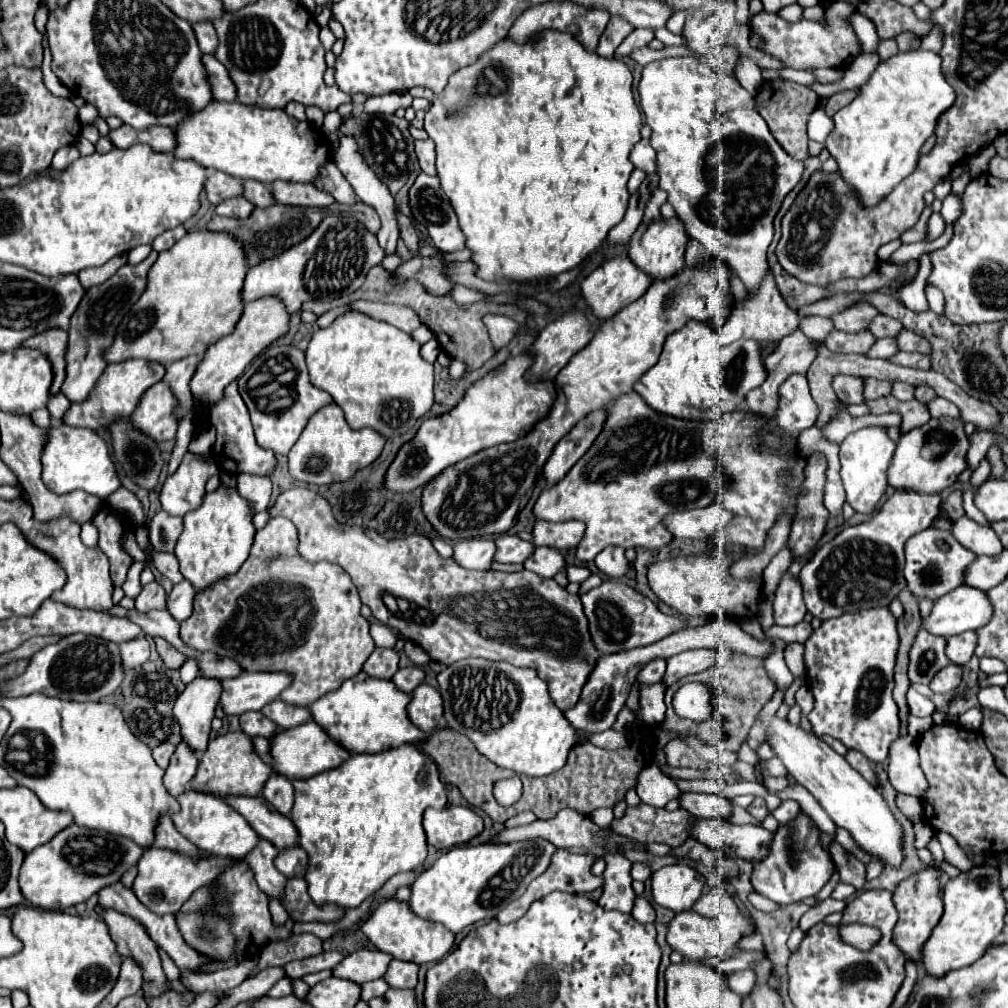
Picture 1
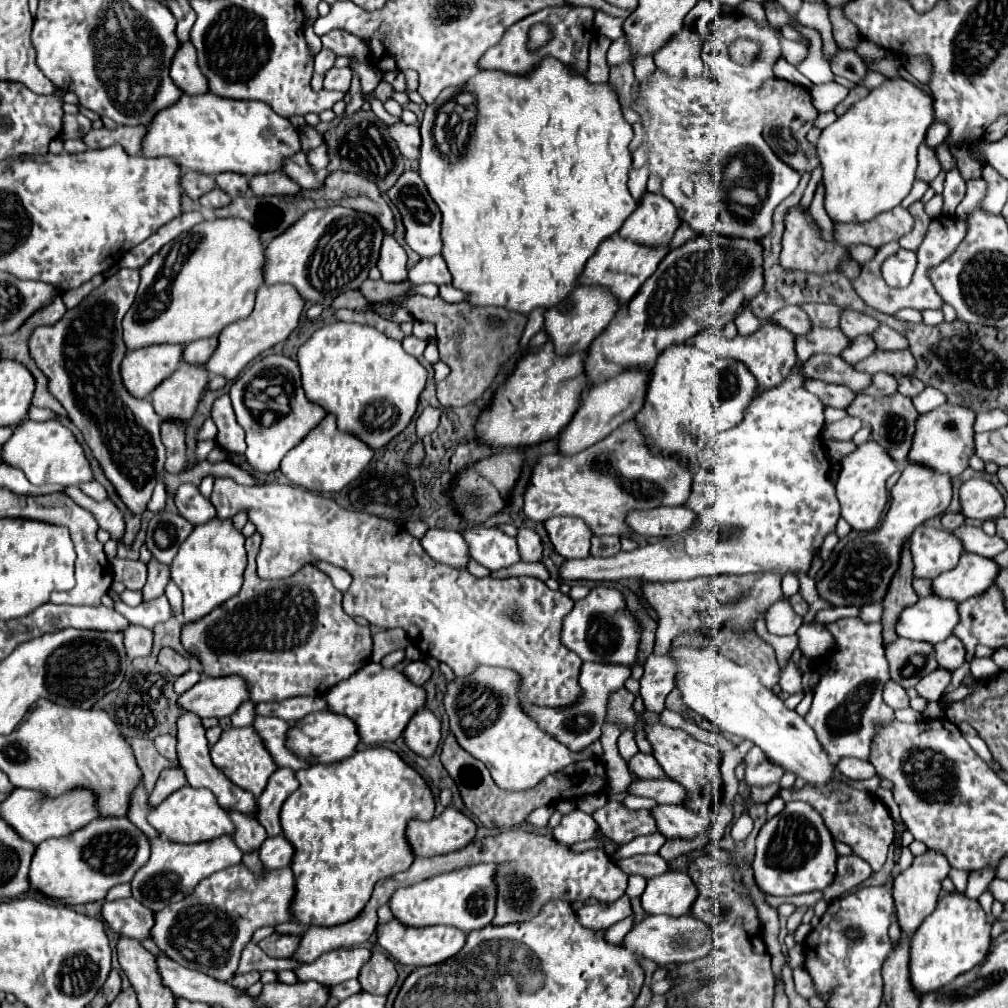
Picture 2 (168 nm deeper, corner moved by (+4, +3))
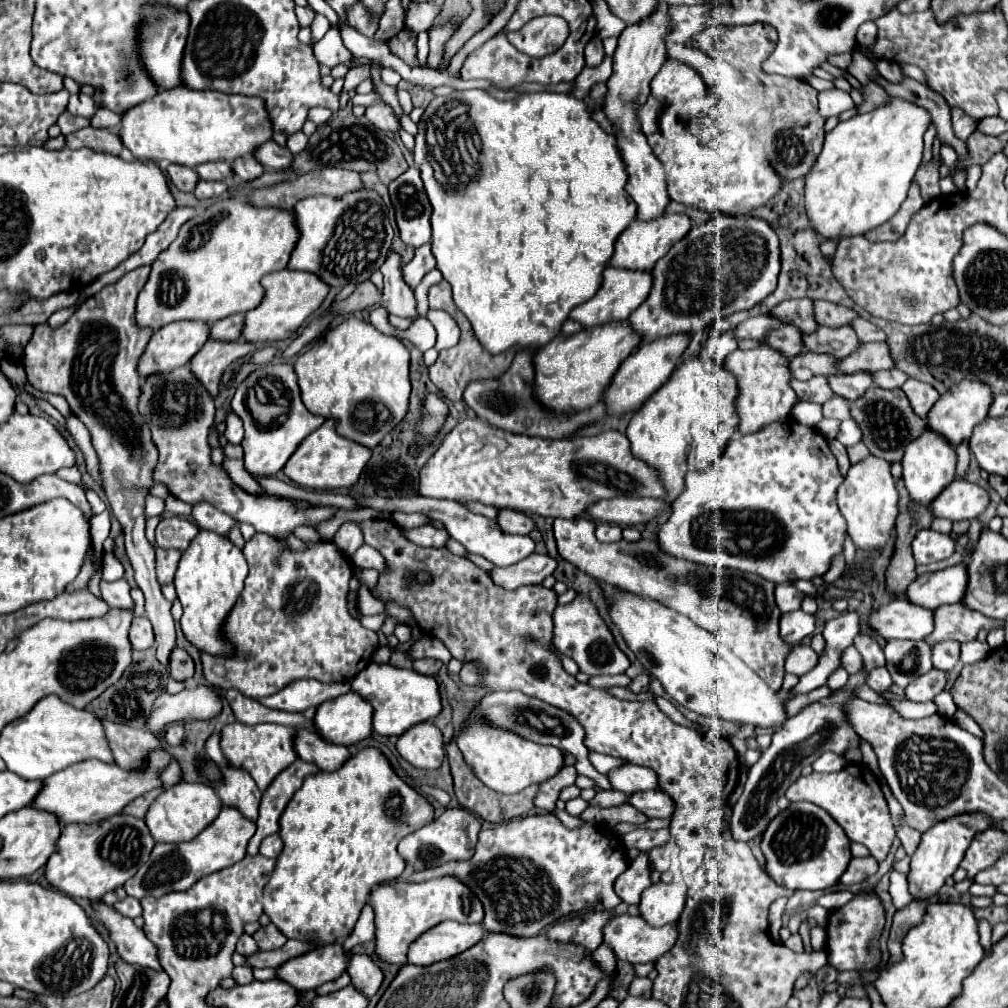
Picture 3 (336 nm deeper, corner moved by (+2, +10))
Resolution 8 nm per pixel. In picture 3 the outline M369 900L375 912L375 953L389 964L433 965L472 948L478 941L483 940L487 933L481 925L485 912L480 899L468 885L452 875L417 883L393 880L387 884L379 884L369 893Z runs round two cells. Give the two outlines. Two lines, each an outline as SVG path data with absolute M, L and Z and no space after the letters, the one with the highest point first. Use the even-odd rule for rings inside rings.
M452 875L417 883L393 880L387 884L379 884L369 893L369 900L375 912L375 953L384 962L399 966L407 963L407 954L414 940L434 925L446 920L481 924L485 915L478 896L468 885Z
M441 921L414 940L407 954L407 963L428 966L458 956L483 940L485 933L487 931L481 924Z

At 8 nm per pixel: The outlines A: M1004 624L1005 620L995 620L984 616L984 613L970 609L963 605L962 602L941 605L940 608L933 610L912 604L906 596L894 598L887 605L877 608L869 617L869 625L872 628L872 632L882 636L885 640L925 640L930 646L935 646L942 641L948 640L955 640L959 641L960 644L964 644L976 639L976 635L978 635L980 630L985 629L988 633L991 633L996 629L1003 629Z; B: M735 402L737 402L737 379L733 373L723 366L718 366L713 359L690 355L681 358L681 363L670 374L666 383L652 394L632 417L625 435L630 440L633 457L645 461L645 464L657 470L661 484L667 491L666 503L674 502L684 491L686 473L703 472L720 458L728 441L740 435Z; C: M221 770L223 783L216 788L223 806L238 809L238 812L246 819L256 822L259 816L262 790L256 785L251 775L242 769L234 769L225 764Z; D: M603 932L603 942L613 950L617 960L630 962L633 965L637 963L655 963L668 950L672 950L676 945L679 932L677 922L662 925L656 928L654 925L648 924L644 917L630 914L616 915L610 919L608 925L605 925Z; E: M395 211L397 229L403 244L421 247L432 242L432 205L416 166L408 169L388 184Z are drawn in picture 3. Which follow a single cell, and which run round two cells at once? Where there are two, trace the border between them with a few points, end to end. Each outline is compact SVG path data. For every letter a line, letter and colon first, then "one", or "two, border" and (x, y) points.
A: two, border (935, 610), (932, 618), (932, 631), (925, 639)
B: one
C: one
D: one
E: one

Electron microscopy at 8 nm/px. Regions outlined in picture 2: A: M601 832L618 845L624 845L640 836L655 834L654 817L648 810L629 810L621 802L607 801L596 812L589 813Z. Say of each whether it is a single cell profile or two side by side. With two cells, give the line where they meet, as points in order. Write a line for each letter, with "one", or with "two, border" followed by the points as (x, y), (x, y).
A: one

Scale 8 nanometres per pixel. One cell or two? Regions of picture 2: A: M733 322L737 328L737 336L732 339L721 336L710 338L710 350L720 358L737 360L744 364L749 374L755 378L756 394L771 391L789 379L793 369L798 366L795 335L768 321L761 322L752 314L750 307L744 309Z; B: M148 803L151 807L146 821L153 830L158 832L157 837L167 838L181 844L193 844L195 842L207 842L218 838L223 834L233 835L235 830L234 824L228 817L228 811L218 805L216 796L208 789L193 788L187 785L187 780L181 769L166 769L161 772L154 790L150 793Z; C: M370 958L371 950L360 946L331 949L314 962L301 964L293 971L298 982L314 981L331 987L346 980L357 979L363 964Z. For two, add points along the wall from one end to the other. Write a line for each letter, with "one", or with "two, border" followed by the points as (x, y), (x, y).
A: two, border (762, 322), (754, 333), (737, 335)
B: two, border (186, 785), (175, 789), (151, 808)
C: one

